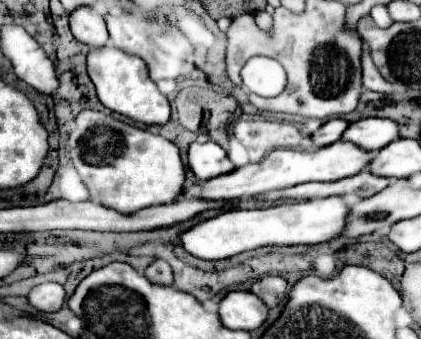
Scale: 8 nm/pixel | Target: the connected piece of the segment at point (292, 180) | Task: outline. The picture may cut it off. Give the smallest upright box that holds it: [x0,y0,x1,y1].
[181,141,371,201]

